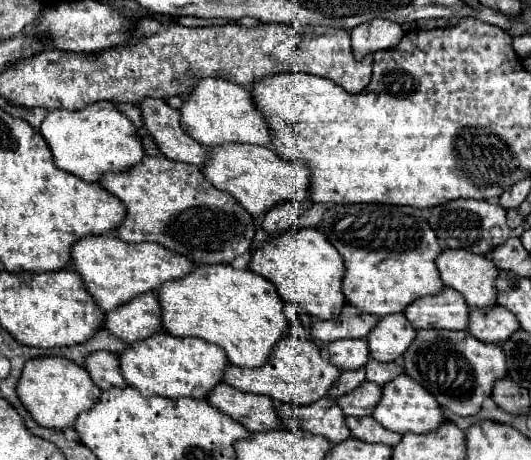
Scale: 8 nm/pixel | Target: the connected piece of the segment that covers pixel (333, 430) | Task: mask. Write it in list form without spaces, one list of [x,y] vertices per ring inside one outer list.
[[[326,395],[306,407],[274,403],[278,409],[278,419],[286,429],[304,429],[316,435],[324,435],[328,441],[338,443],[346,437],[352,437],[344,423],[344,413],[340,407]]]

